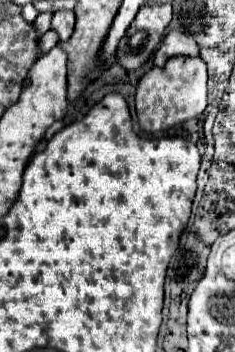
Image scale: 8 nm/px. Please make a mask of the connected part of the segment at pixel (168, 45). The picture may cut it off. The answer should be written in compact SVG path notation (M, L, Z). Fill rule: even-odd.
M170 31L164 41L160 43L158 51L154 53L154 65L164 65L170 57L176 55L188 55L188 57L198 57L200 55L200 47L196 45L196 41L180 31Z

